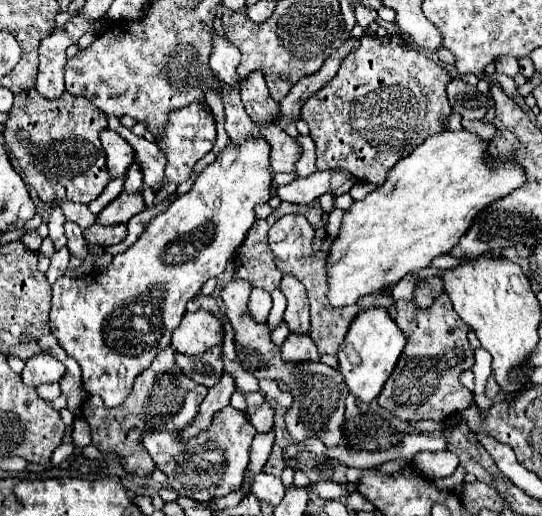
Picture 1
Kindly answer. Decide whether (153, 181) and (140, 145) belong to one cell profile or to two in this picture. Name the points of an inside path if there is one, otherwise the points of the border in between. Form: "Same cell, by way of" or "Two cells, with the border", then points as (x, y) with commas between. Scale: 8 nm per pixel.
Same cell, by way of (156, 176)

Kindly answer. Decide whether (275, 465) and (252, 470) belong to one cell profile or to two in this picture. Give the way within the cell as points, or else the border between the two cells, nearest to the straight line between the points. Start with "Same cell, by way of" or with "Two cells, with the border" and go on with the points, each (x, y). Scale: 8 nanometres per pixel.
Two cells, with the border (263, 472), (263, 467), (265, 466), (265, 463), (267, 463), (267, 461), (269, 460), (269, 455), (271, 454), (275, 442)

